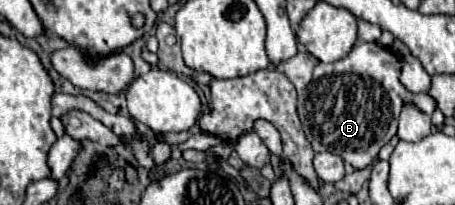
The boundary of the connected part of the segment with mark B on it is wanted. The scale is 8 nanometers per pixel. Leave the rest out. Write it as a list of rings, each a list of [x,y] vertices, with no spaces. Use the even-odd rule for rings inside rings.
[[[356,42],[352,52],[344,60],[330,62],[330,64],[320,62],[318,58],[314,58],[308,52],[298,52],[294,58],[278,64],[276,68],[282,74],[286,74],[286,78],[296,86],[298,116],[302,120],[304,132],[306,132],[314,152],[338,154],[358,170],[368,168],[374,162],[374,158],[378,156],[380,148],[384,144],[388,144],[392,136],[396,136],[398,116],[400,116],[404,102],[416,104],[428,116],[436,110],[436,102],[434,102],[434,98],[430,98],[428,92],[412,94],[402,86],[402,82],[400,82],[400,70],[402,70],[400,58],[376,42]]]

